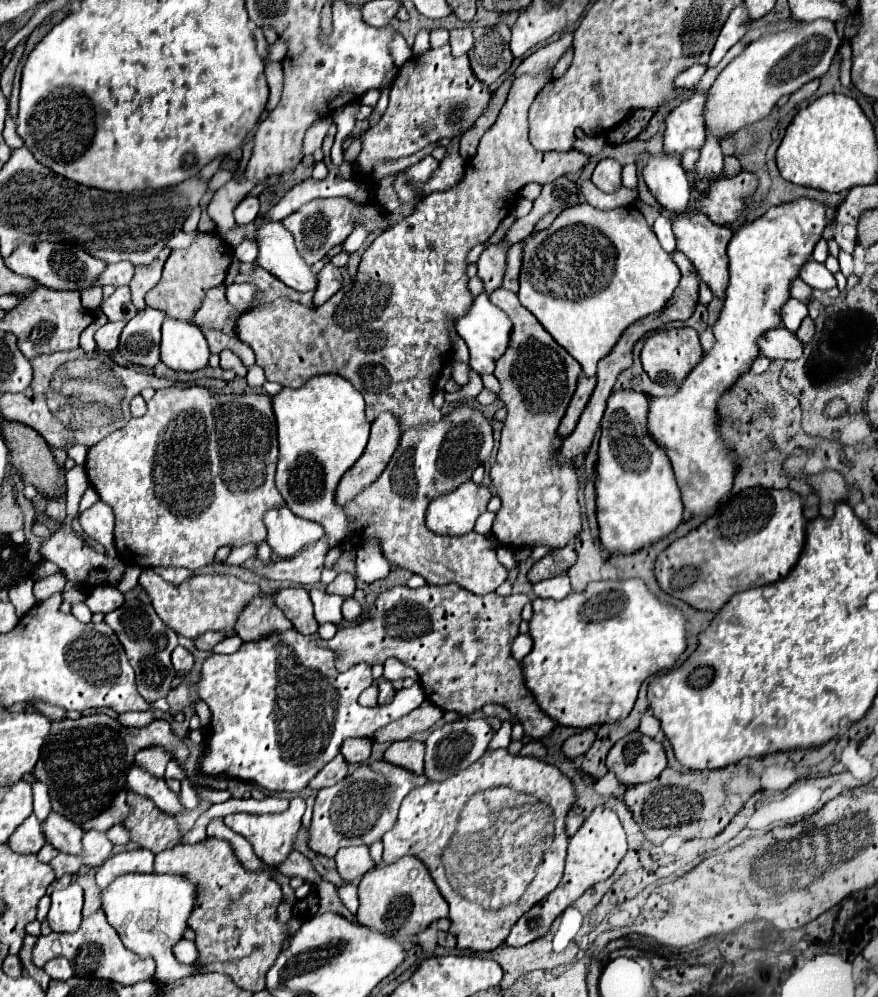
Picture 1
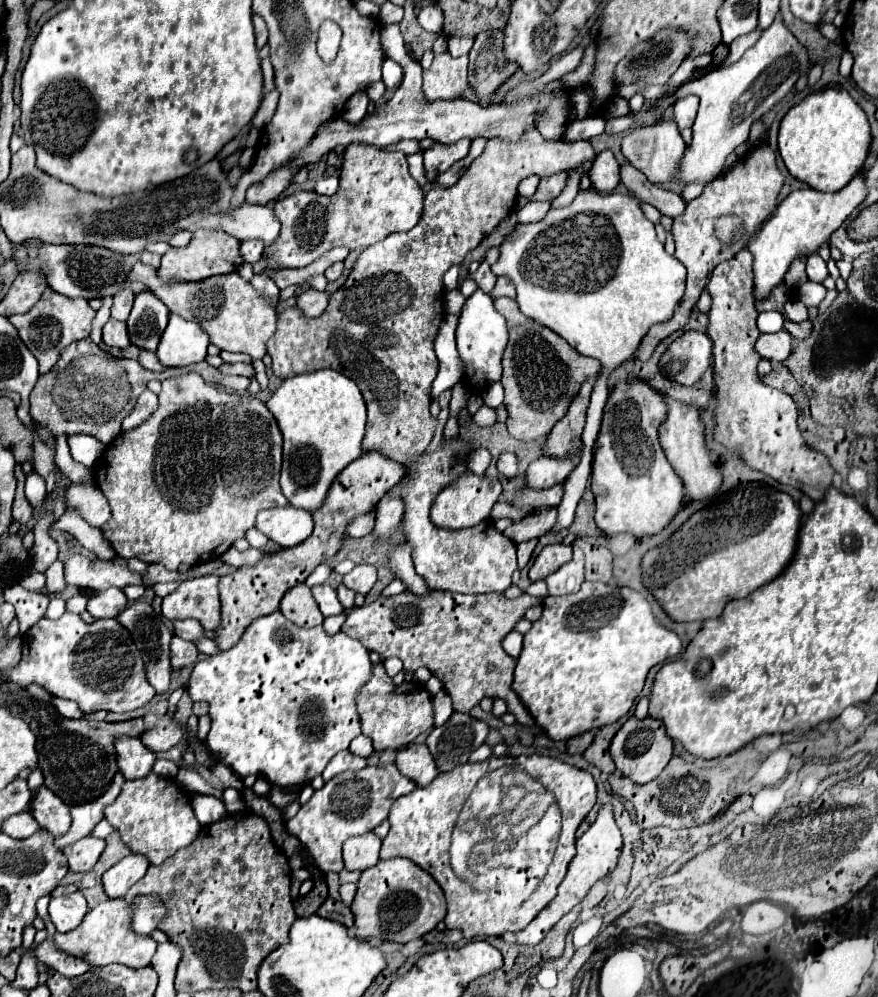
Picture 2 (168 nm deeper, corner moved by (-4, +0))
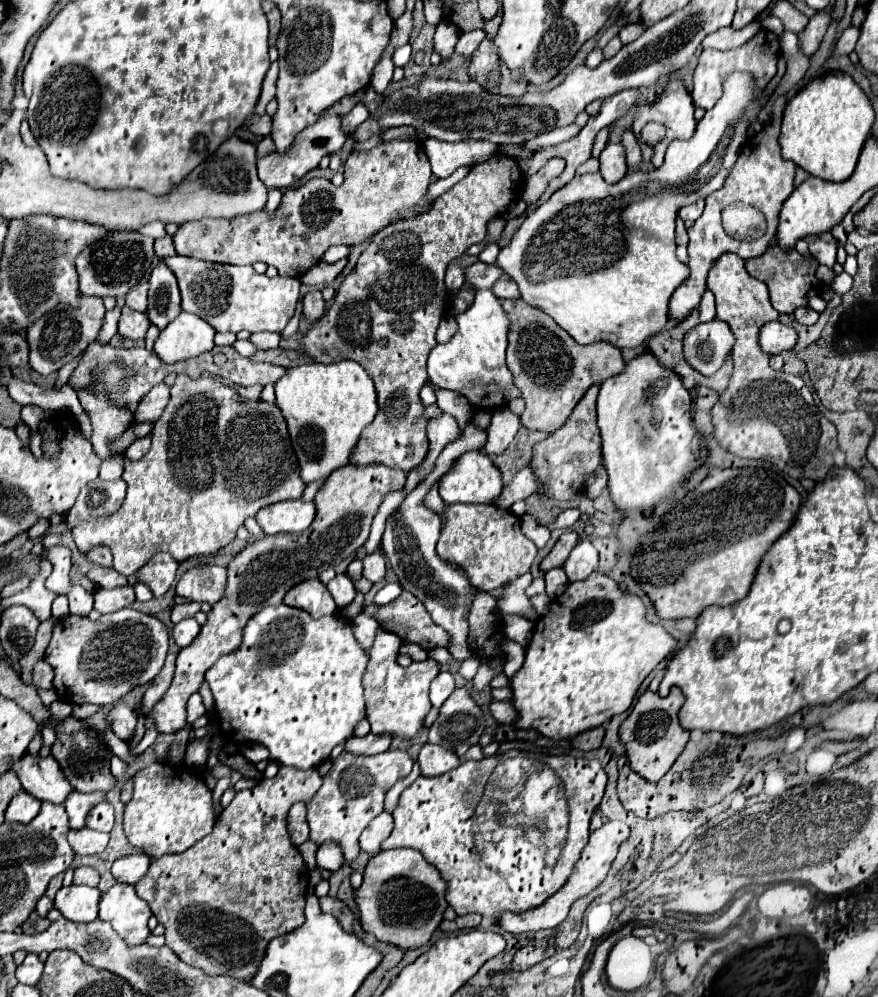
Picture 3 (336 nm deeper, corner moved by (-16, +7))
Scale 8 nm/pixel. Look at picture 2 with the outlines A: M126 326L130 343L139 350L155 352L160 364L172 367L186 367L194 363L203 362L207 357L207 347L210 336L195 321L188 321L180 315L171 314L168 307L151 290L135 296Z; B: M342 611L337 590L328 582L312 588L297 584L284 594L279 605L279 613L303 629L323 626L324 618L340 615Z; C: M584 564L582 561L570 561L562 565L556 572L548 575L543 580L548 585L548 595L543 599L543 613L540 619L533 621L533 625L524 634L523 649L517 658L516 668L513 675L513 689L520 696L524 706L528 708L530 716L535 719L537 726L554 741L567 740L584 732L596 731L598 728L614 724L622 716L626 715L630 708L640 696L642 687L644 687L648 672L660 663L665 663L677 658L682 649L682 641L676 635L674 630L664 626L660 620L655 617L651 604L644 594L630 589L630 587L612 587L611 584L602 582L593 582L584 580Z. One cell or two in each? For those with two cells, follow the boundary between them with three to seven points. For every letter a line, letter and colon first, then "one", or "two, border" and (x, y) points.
A: two, border (170, 313), (163, 332), (155, 351)
B: two, border (311, 588), (312, 596), (319, 611), (325, 617)
C: two, border (585, 581), (576, 592), (549, 596)

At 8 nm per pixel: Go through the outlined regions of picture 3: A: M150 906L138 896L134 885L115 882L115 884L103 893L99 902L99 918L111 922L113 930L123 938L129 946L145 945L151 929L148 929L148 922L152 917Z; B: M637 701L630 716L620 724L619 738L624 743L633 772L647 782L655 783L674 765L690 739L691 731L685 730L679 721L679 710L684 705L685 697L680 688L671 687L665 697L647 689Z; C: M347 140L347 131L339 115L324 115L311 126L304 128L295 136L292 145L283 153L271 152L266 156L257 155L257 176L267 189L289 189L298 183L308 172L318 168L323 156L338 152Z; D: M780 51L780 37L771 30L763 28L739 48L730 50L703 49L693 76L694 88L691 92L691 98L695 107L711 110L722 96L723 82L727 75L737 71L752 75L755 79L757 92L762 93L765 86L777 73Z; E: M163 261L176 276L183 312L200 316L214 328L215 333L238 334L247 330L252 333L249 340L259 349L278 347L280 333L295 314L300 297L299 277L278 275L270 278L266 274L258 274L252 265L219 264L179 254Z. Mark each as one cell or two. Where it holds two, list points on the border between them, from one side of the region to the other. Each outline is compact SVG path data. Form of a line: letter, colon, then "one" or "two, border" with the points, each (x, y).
A: one
B: one
C: one
D: one
E: two, border (279, 333), (265, 330), (256, 331), (252, 335)

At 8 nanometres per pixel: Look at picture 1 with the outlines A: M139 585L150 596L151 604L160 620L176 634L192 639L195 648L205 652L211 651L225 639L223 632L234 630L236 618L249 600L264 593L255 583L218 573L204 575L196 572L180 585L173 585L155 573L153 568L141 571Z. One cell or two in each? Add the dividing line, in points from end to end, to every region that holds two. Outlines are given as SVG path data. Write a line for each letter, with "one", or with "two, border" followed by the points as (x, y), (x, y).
A: two, border (222, 632), (208, 630), (192, 639)

